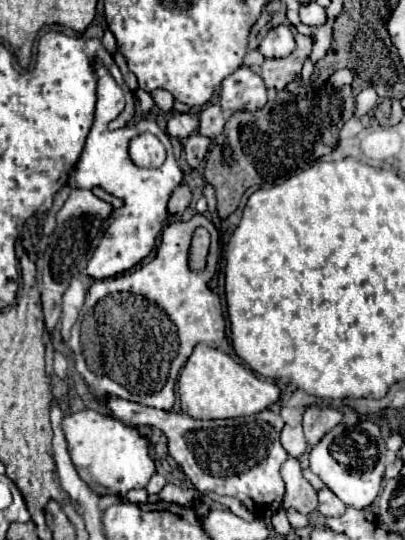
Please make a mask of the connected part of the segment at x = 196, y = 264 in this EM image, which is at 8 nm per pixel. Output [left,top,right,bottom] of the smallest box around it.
[189,227,210,269]

